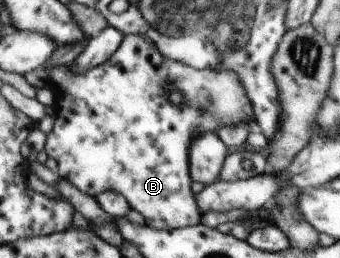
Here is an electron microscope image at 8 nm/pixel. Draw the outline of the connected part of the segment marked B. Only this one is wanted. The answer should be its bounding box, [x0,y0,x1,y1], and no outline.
[46,34,256,230]

